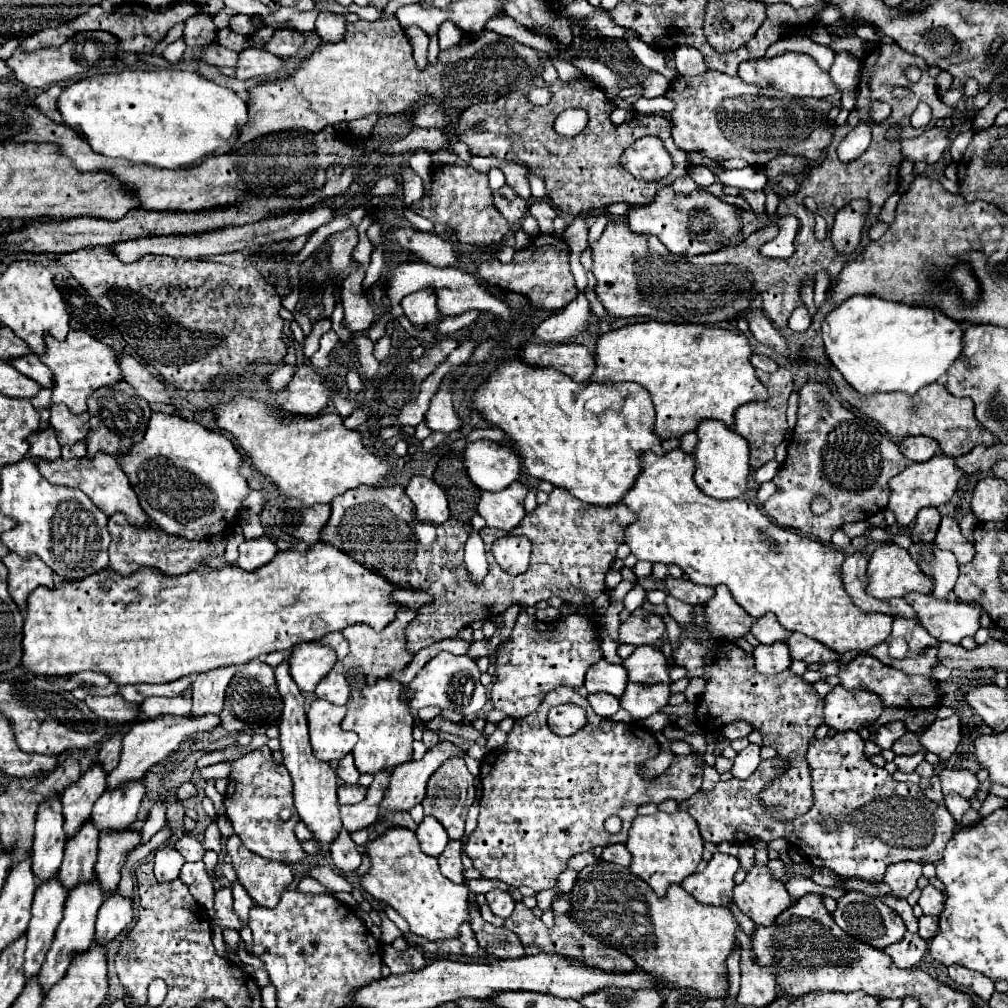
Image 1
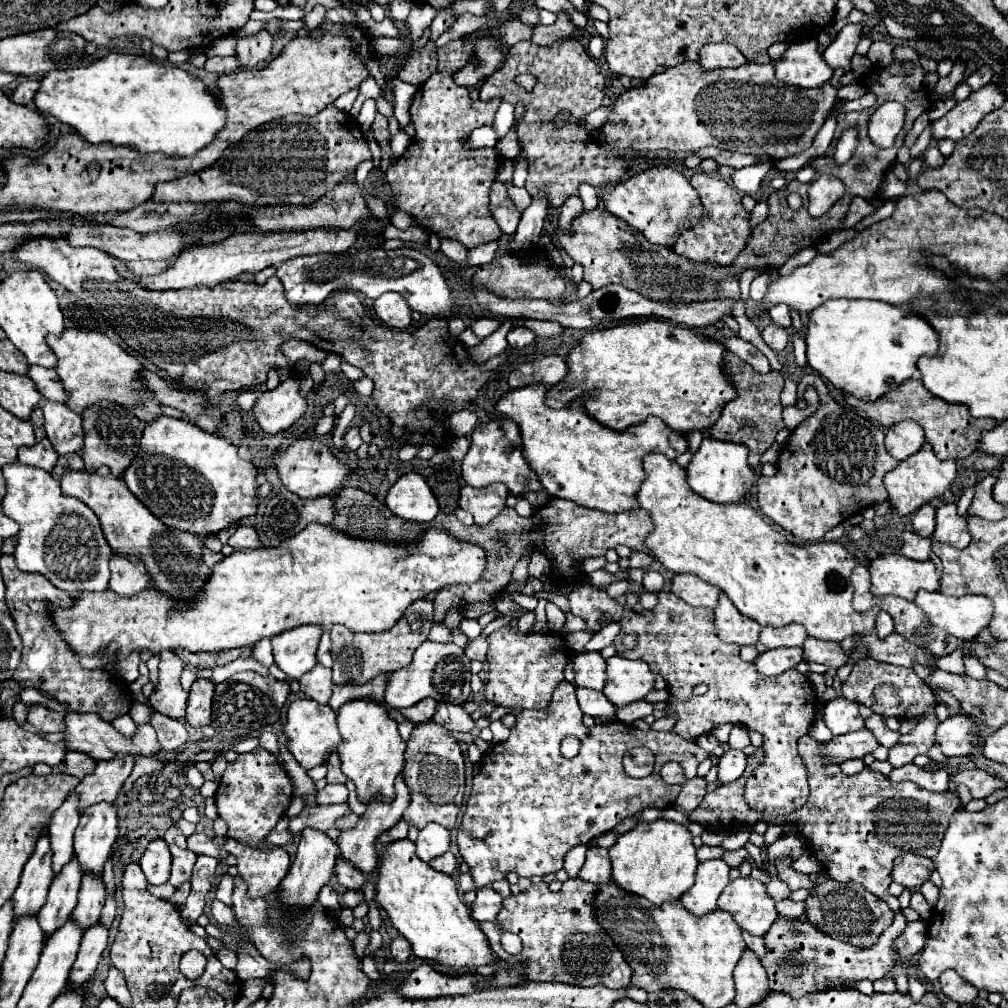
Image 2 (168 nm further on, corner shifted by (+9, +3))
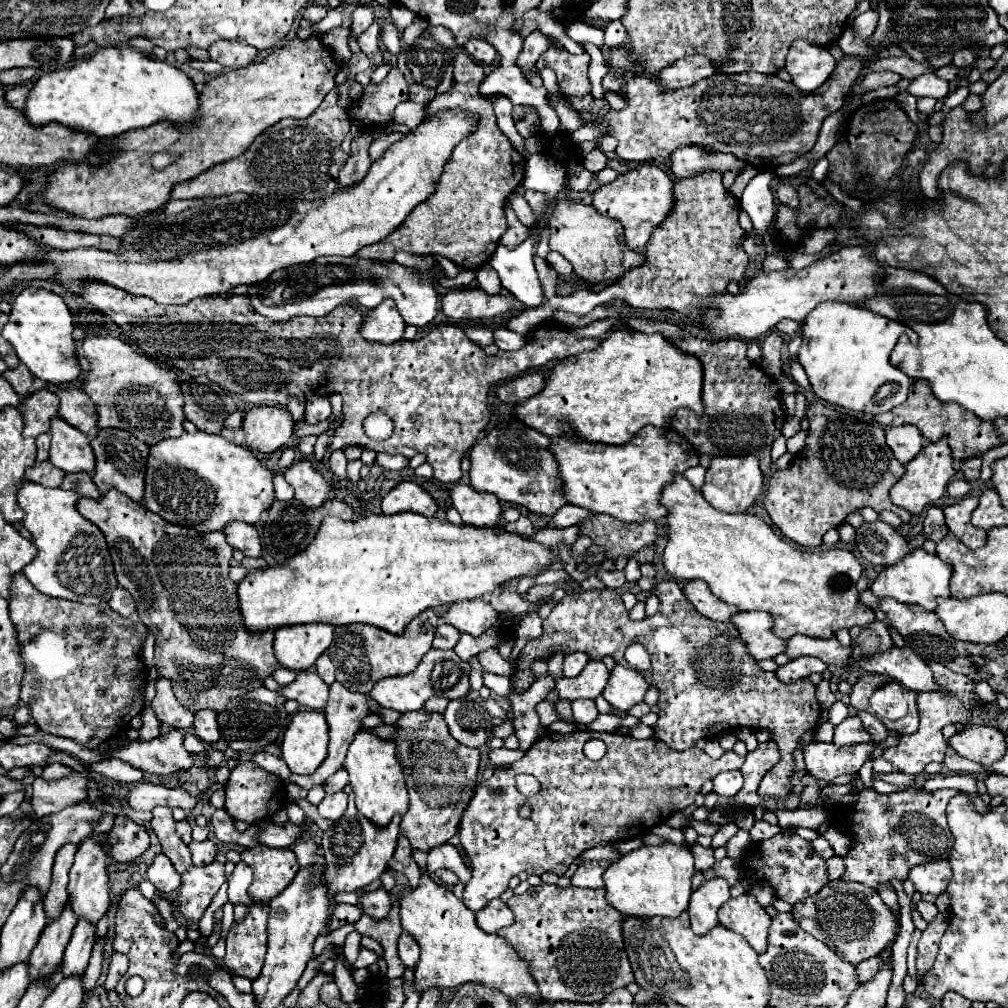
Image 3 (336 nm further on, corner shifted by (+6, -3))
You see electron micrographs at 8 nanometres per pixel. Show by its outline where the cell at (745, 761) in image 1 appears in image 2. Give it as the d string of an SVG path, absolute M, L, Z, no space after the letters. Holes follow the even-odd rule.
M741 750L725 752L717 762L717 770L719 770L719 782L721 784L735 782L737 778L741 778L741 774L745 770L745 754Z

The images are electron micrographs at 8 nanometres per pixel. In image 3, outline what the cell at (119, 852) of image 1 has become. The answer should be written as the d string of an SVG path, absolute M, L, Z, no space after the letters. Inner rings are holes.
M80 918L80 922L74 928L72 940L66 946L64 952L64 976L72 976L72 972L84 972L90 960L90 952L96 940L96 924L90 920Z

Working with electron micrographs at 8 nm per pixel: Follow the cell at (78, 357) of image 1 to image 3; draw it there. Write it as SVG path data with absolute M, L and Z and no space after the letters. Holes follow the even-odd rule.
M114 336L84 338L80 358L88 364L82 390L96 404L98 428L124 428L150 446L164 438L176 438L184 432L182 392L174 372L160 368Z

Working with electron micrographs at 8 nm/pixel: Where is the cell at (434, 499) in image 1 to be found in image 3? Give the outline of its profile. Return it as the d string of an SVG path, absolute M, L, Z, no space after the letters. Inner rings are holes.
M400 482L384 496L382 510L388 516L402 514L402 512L416 512L426 518L434 518L438 512L438 506L432 500L432 496L416 482Z

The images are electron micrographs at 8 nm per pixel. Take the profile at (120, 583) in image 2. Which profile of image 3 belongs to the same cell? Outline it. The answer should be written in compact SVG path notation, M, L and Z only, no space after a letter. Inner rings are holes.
M118 586L114 592L112 592L112 598L110 598L110 608L114 610L114 612L118 612L120 616L130 616L130 614L134 614L136 612L136 602L134 602L134 598L130 596L130 592L126 590L126 588L122 588L122 586Z

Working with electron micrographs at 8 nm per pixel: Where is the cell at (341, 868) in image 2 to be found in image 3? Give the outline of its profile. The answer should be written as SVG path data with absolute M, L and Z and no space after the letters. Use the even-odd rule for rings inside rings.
M378 888L378 890L370 890L370 892L360 892L360 906L362 906L362 912L370 914L372 918L380 920L380 918L386 918L392 904L390 904L390 898L386 894L384 888Z

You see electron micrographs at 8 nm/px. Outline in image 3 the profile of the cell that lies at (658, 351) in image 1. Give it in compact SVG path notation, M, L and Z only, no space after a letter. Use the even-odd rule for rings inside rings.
M610 330L606 338L598 344L598 348L560 360L548 376L548 388L544 388L540 396L532 396L532 400L518 404L516 414L524 424L552 438L566 434L564 430L560 430L560 422L562 423L562 418L570 418L572 420L570 426L574 426L572 432L576 436L582 436L590 442L620 446L630 442L648 424L668 428L678 408L690 408L698 416L704 416L702 382L704 382L702 362L696 356L688 356L686 352L682 352L662 334L658 332L644 334L636 330Z

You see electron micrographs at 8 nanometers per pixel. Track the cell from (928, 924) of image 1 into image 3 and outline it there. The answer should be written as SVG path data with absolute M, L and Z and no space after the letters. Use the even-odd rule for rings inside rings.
M880 956L872 958L872 960L864 960L860 962L856 968L860 972L860 982L868 982L874 978L874 974L880 970L880 966L884 966L884 960L880 960Z

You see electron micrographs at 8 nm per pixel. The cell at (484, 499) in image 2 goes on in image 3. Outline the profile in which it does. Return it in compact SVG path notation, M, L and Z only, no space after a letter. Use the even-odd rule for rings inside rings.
M456 484L452 488L452 506L460 512L462 520L472 526L496 526L502 514L498 496L476 492L466 484Z

